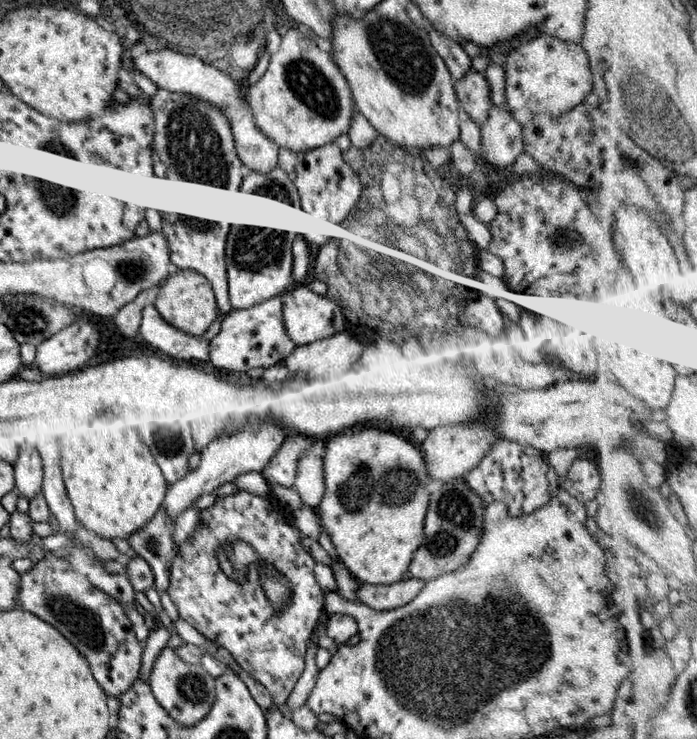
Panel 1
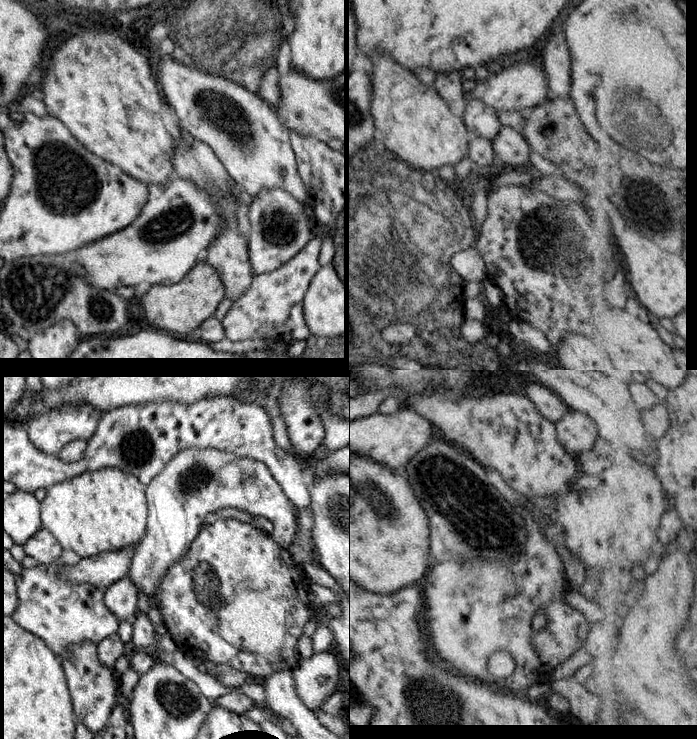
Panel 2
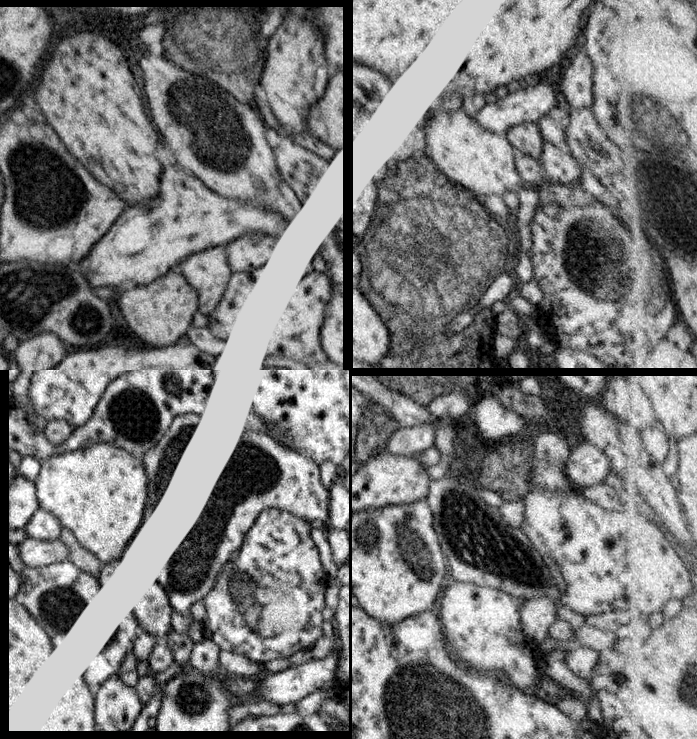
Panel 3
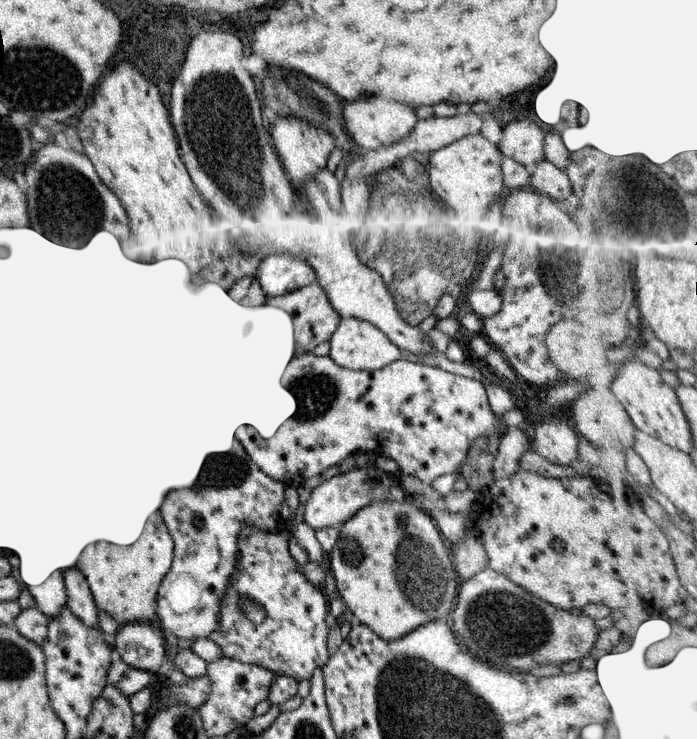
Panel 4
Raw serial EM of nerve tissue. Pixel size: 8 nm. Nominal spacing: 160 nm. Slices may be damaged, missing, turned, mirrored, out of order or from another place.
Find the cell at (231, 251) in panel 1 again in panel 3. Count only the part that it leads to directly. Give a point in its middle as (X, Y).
(246, 253)

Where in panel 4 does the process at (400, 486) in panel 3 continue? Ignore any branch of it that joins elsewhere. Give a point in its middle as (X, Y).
(333, 501)

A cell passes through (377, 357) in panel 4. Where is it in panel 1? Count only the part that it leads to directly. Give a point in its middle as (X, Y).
(309, 319)

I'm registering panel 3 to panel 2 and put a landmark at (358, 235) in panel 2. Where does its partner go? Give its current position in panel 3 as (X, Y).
(381, 239)

